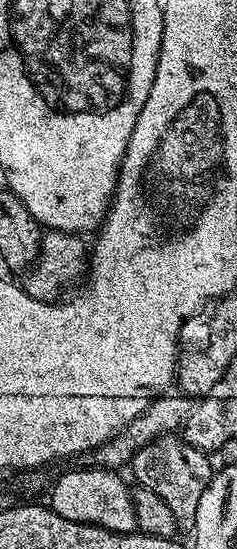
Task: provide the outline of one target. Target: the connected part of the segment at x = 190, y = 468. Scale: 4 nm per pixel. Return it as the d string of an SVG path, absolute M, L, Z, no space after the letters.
M166 434L156 436L151 443L137 449L133 453L131 469L133 468L133 476L140 487L155 490L155 494L159 494L163 502L167 502L178 525L189 526L197 513L199 498L215 471L214 465L209 465L205 456L208 455L202 449L191 446L180 435Z

